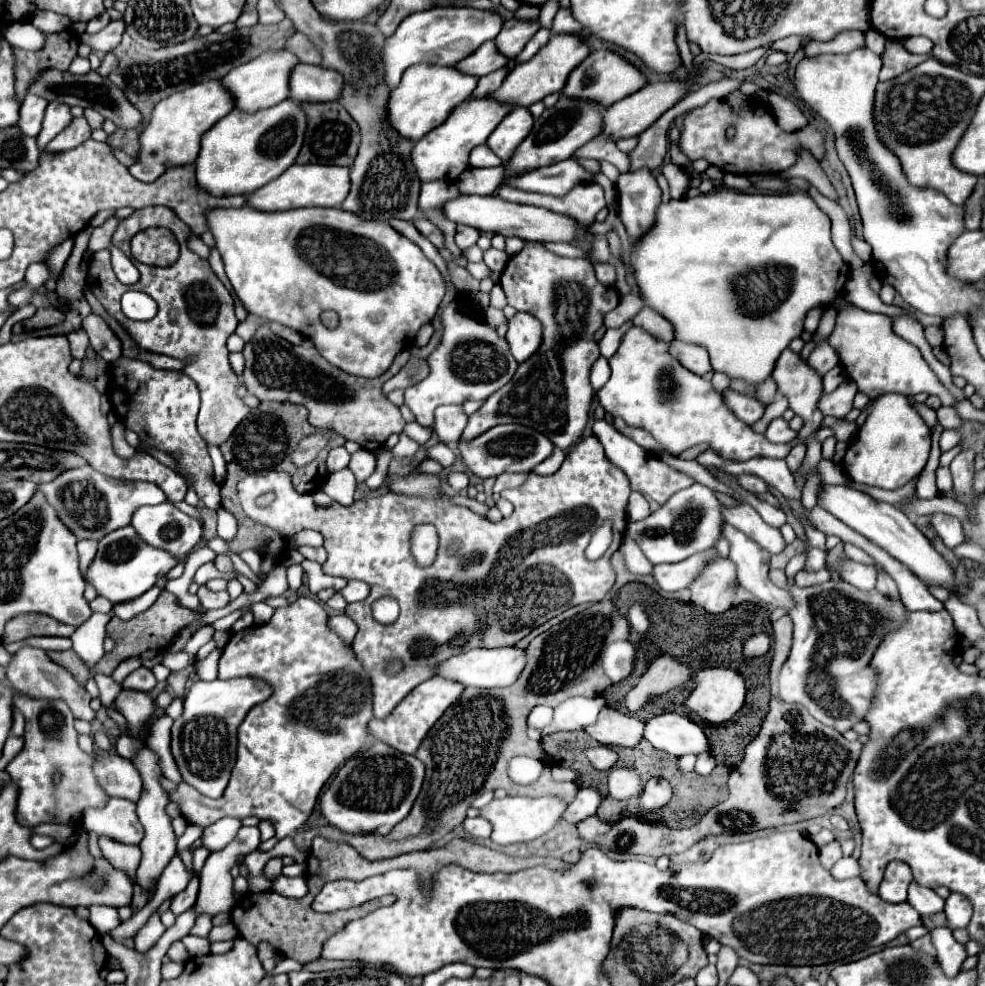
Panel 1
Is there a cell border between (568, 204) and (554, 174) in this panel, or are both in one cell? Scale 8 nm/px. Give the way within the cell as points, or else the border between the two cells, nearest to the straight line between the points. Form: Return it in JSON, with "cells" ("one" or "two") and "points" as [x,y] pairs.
{"cells":"two","points":[[506,184],[515,186],[517,189],[529,190],[535,193],[563,196],[567,195],[573,187],[594,182]]}

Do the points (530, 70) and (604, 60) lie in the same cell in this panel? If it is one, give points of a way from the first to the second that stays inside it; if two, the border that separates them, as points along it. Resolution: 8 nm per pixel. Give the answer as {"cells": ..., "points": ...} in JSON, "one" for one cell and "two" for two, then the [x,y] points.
{"cells":"two","points":[[560,92],[563,90],[571,71],[577,65],[580,65],[590,55],[591,51]]}

